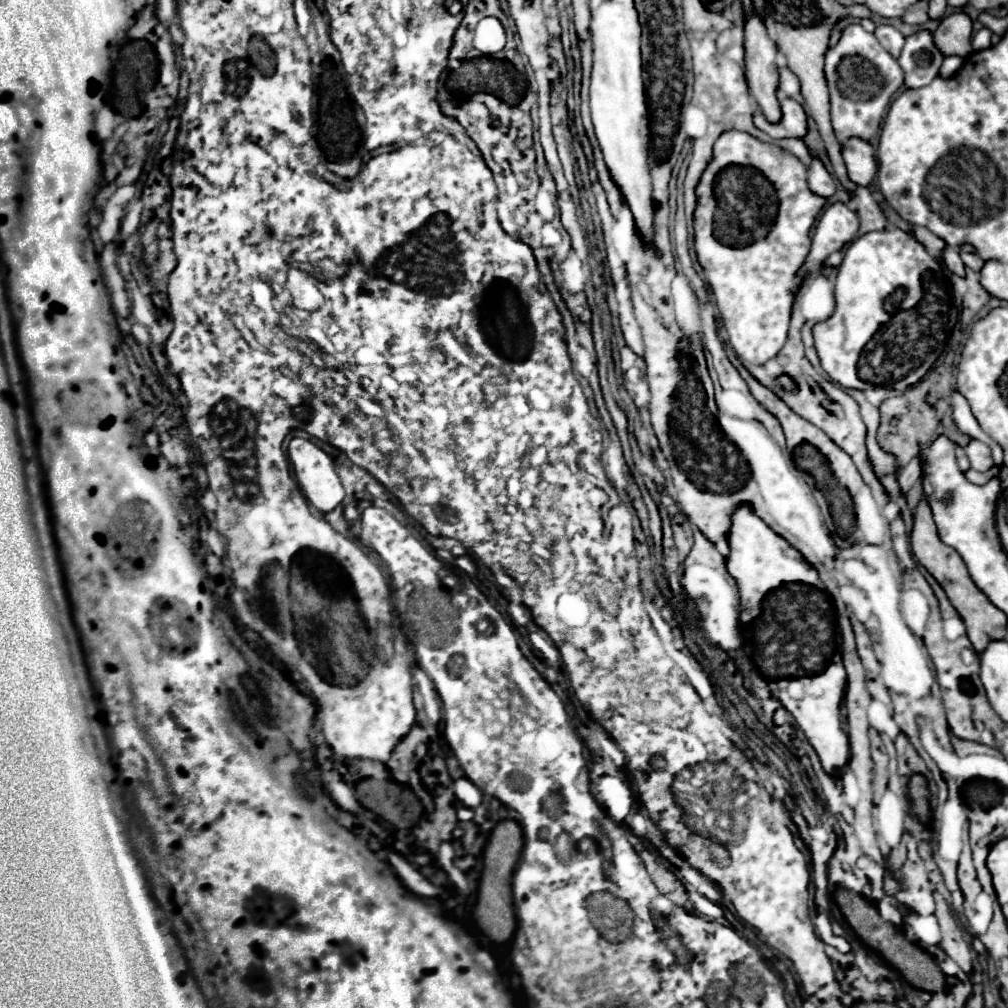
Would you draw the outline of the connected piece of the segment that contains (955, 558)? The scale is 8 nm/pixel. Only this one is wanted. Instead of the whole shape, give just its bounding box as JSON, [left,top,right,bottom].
[911,499,1007,651]

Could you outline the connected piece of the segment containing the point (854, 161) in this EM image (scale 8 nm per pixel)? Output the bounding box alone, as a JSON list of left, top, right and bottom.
[843,137,877,185]

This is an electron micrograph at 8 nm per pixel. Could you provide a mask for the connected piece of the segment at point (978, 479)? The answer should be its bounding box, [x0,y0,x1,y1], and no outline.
[965,469,999,485]

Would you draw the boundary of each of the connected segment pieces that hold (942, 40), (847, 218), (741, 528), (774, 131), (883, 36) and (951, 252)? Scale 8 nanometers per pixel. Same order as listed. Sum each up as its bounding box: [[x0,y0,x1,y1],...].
[[933,11,973,57],[803,203,859,275],[727,503,827,623],[753,99,807,139],[875,25,905,57],[943,247,965,277]]

